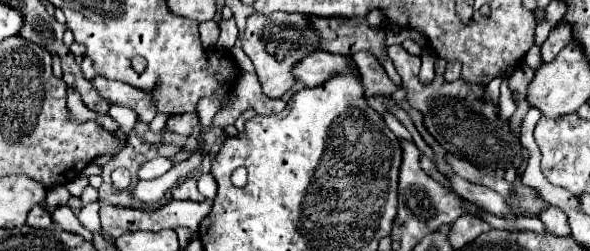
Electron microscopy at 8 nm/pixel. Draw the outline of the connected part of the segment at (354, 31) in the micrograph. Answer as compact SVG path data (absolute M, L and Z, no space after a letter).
M311 17L315 23L315 31L319 31L323 43L319 47L329 53L341 55L355 55L357 51L371 51L379 63L385 67L387 75L393 79L395 85L401 83L391 59L387 57L385 49L385 33L379 27L369 27L367 17L363 19L319 19Z

